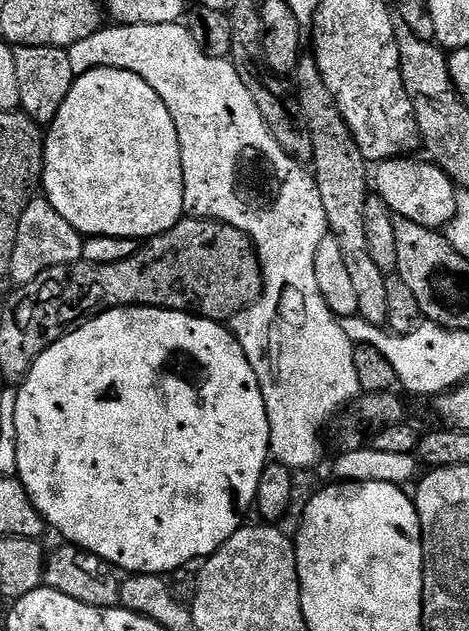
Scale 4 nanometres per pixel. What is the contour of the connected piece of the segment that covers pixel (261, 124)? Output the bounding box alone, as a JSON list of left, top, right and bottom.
[66,22,361,472]

